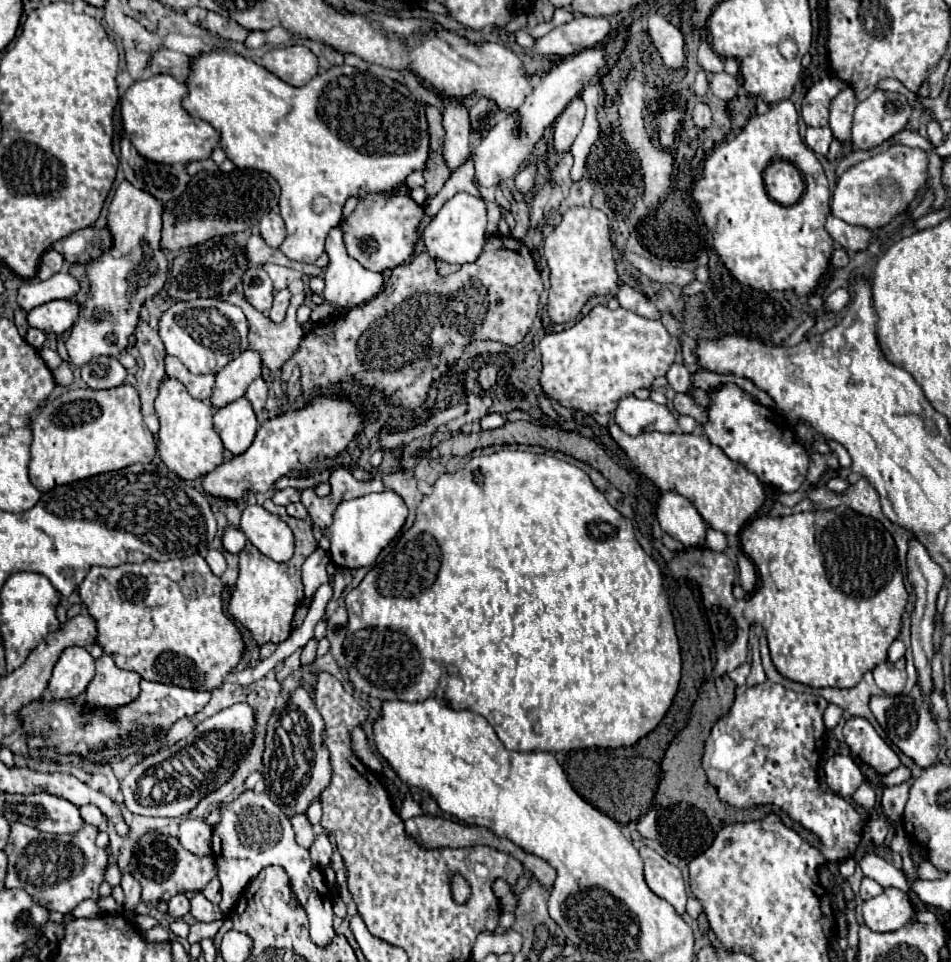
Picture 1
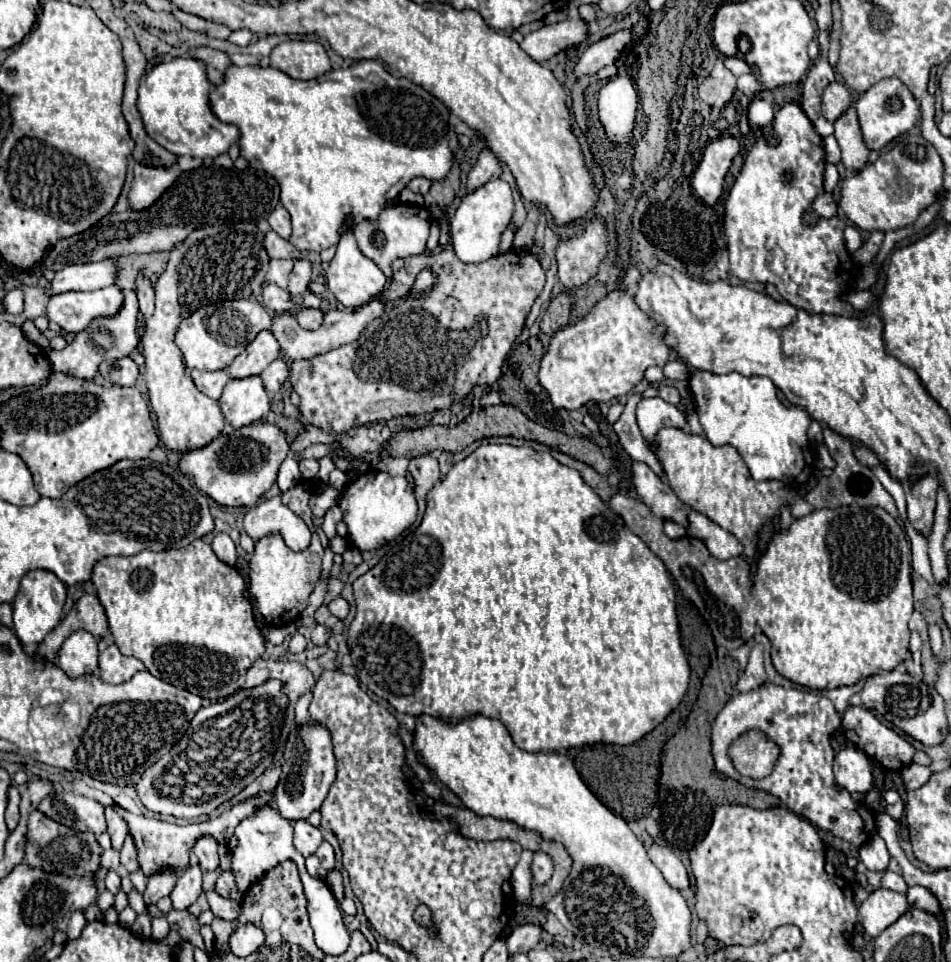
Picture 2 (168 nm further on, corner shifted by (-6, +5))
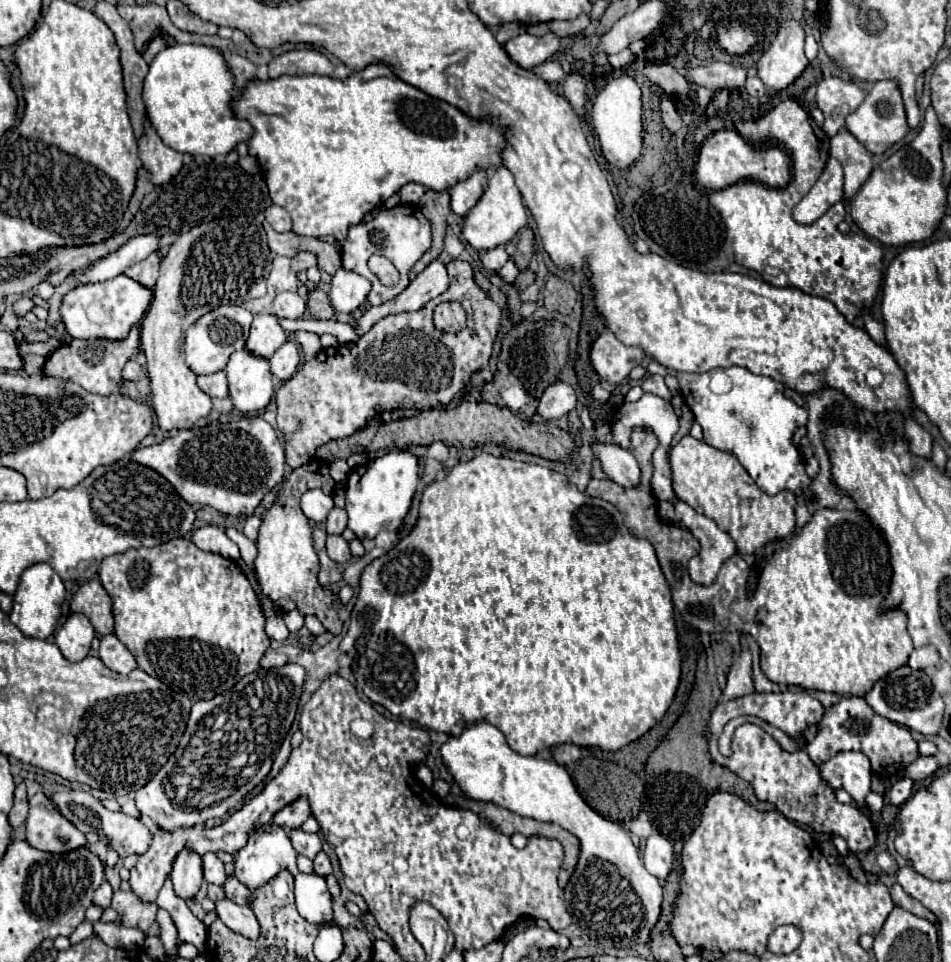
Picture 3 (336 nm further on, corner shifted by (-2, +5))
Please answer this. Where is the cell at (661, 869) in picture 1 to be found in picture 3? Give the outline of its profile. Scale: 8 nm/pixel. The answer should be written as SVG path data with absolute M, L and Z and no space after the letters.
M654 832L646 840L642 860L644 860L644 866L650 874L654 874L660 880L666 880L668 874L672 872L672 862L674 862L672 844L666 838L662 838L658 832Z

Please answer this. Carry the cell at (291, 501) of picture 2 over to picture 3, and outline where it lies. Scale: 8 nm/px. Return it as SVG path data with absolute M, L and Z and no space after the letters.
M312 460L292 470L284 478L276 494L274 506L268 508L262 518L262 526L258 534L258 556L254 560L254 574L262 594L276 604L278 612L300 610L306 616L314 614L328 632L338 636L342 632L342 620L334 610L334 594L318 584L320 562L312 546L312 528L298 504L300 496L306 490L324 488L324 486L325 489L330 489L334 486L334 480L330 478L328 464L322 460Z

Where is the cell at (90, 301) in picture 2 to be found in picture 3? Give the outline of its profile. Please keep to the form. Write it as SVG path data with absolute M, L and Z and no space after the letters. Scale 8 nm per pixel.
M116 276L106 282L78 286L70 290L60 304L62 322L72 338L108 338L108 340L122 340L128 336L130 328L140 324L144 312L150 304L152 292L142 284L130 280L128 276Z

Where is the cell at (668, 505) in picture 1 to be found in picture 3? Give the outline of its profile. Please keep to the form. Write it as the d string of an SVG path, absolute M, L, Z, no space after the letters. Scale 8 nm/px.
M598 442L594 444L594 452L612 482L624 488L636 488L640 484L642 470L632 452L620 448L618 444L598 444Z

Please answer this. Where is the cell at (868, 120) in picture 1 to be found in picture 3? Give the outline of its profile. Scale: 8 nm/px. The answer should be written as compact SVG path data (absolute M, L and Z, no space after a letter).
M880 80L872 86L872 90L866 94L860 108L846 116L846 128L854 134L854 138L872 154L882 154L892 144L902 140L908 134L908 122L906 122L906 110L902 102L900 88L894 80Z

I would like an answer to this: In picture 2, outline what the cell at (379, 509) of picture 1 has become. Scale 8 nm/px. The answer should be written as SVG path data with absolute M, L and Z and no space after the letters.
M388 472L358 474L340 498L344 522L348 524L348 540L358 550L380 548L400 536L416 520L414 488L404 476L390 476Z

